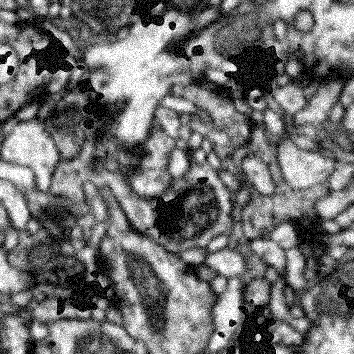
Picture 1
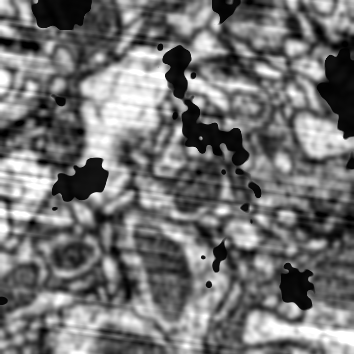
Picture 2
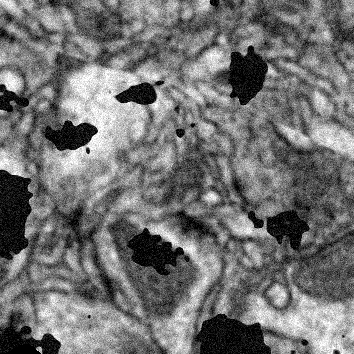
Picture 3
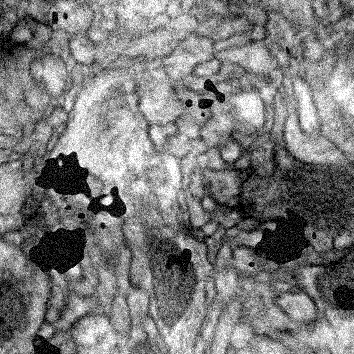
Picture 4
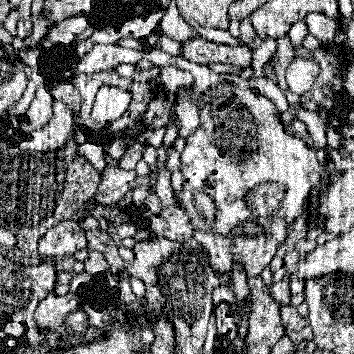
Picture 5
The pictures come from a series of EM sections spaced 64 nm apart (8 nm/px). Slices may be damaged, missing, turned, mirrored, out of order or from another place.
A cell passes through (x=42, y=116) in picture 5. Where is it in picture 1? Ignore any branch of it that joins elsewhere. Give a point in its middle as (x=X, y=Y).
(x=274, y=125)

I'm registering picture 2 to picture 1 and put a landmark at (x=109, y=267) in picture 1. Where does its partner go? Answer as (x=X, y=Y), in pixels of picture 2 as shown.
(x=121, y=244)

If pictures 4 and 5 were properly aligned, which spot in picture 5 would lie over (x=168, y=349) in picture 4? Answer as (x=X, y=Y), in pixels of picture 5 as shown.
(x=192, y=349)

